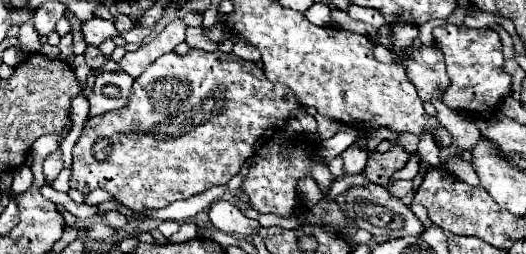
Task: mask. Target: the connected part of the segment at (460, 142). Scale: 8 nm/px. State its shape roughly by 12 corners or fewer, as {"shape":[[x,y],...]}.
{"shape":[[440,99],[430,103],[438,123],[454,137],[440,161],[470,151],[480,129],[470,117],[448,109]]}

